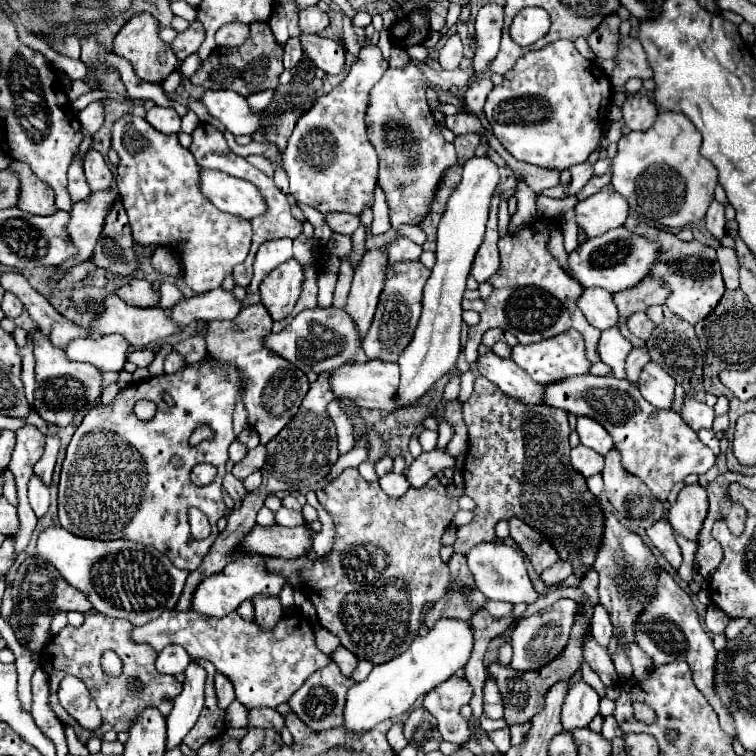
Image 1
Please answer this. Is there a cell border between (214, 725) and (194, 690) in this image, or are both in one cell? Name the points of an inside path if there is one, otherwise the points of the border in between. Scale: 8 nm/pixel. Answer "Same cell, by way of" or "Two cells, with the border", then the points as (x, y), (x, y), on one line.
Two cells, with the border (188, 735), (188, 732), (192, 731), (200, 717), (205, 700), (207, 672), (198, 663)

